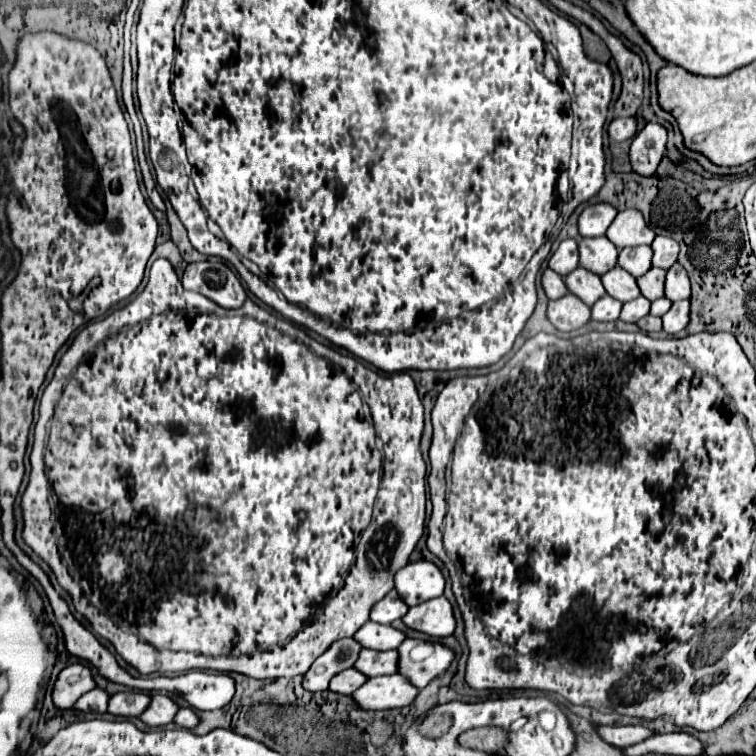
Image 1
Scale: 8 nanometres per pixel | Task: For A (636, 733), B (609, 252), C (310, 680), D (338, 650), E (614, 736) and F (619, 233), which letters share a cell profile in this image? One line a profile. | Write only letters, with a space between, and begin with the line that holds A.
A E
B
C D
F

